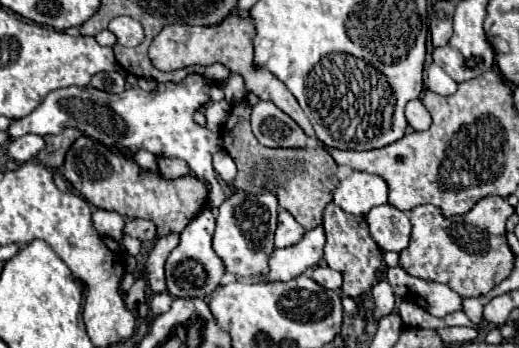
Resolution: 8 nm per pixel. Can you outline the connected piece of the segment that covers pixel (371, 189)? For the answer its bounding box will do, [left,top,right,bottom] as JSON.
[333,171,387,215]

